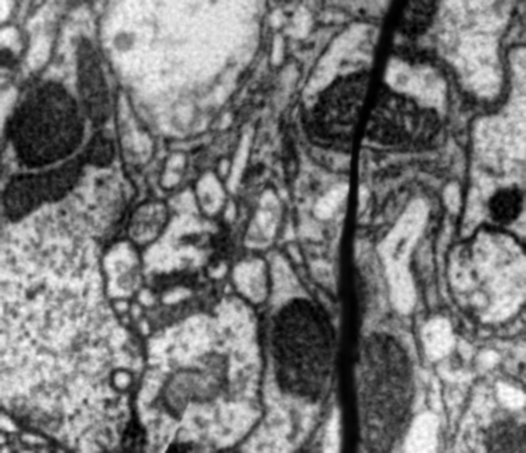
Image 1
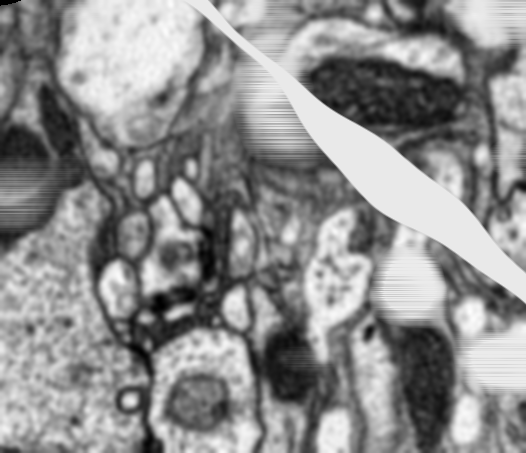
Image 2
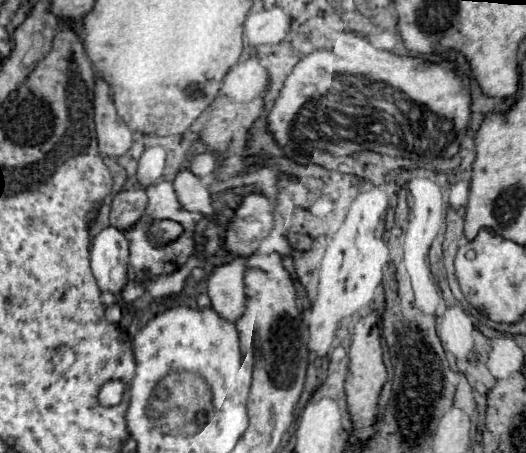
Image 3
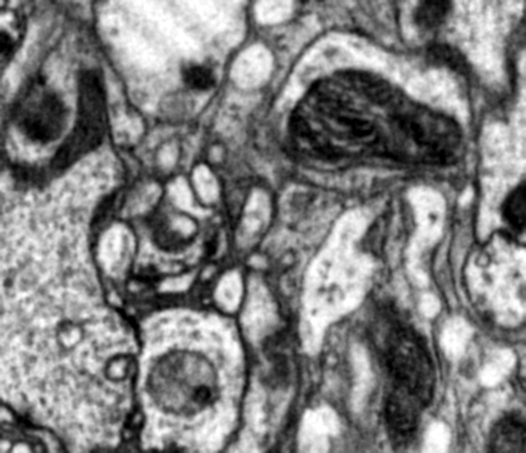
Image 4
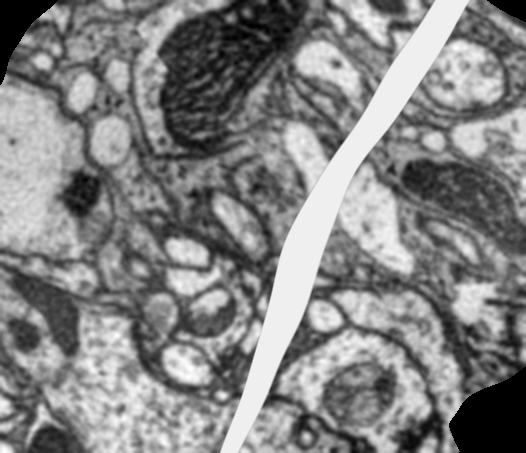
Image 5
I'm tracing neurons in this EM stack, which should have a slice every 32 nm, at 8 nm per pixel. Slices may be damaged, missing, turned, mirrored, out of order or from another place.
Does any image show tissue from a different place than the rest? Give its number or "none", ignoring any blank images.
none

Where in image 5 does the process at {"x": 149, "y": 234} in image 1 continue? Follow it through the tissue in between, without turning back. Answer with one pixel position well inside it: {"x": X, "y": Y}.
{"x": 160, "y": 310}

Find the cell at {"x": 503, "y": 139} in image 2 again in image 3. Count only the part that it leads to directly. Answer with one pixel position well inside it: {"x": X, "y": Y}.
{"x": 514, "y": 145}

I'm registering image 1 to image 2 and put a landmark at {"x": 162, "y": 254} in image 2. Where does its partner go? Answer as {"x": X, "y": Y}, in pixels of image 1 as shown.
{"x": 171, "y": 239}

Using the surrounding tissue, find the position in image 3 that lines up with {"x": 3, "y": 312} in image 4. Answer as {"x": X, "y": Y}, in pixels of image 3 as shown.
{"x": 0, "y": 333}

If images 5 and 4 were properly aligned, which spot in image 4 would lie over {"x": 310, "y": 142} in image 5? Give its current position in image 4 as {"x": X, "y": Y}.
{"x": 355, "y": 232}

